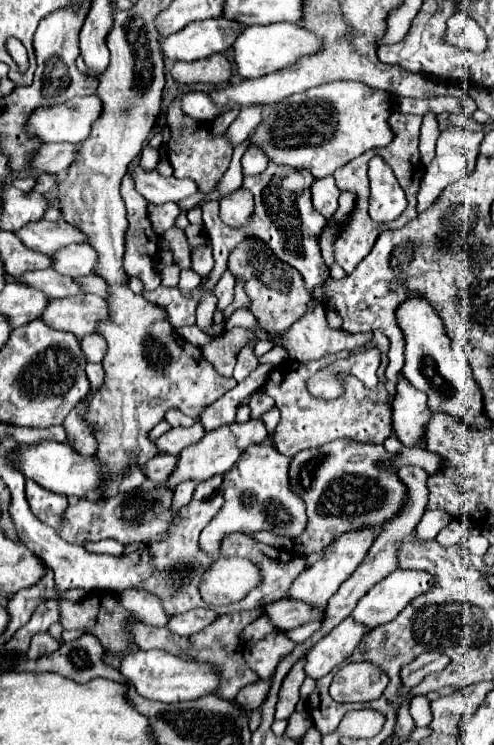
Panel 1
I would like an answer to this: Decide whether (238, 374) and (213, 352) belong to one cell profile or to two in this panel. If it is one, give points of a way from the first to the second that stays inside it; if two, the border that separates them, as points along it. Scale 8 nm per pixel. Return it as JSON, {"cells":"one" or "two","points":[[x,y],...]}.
{"cells":"two","points":[[232,377],[237,354],[241,352],[241,348],[247,346],[249,342],[256,344]]}

